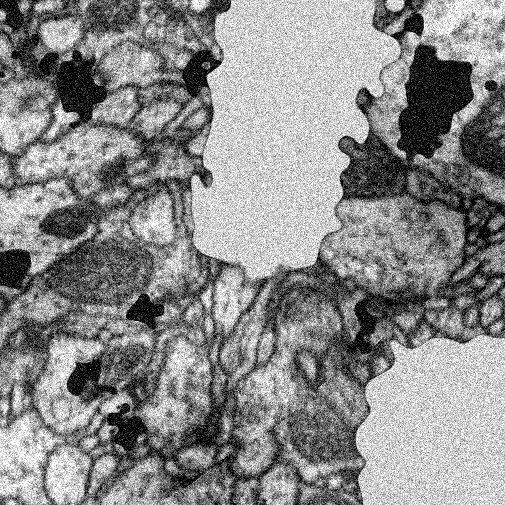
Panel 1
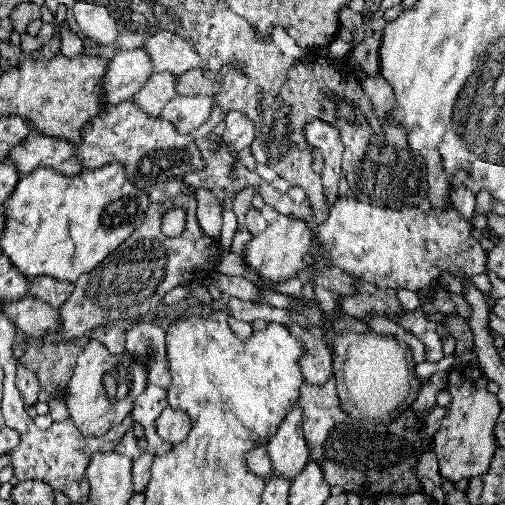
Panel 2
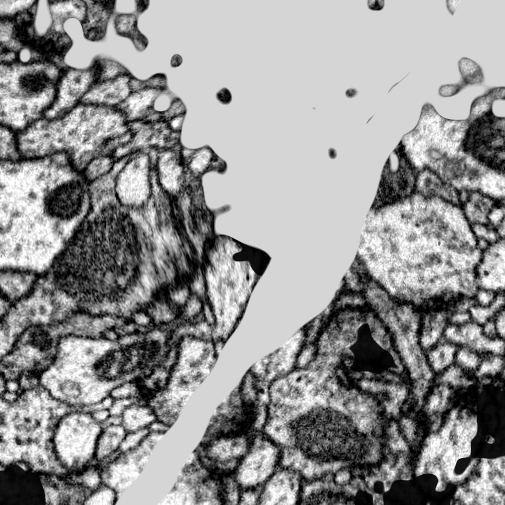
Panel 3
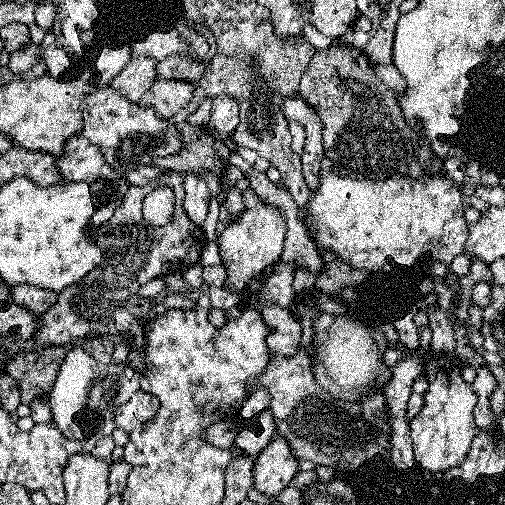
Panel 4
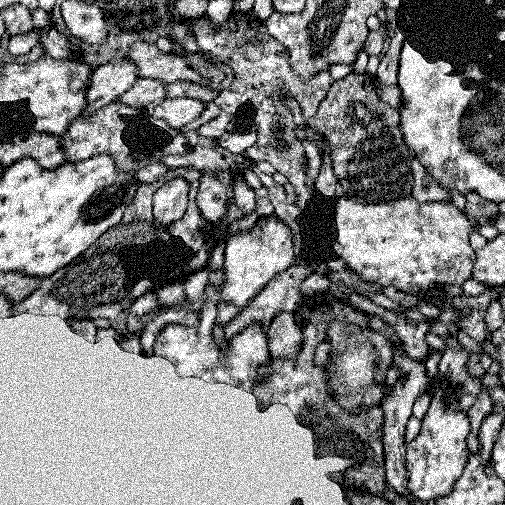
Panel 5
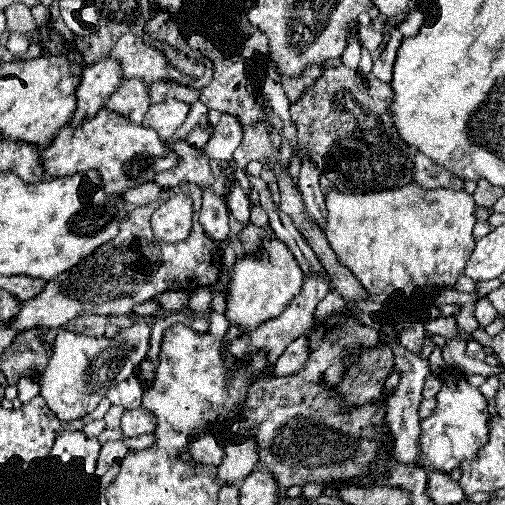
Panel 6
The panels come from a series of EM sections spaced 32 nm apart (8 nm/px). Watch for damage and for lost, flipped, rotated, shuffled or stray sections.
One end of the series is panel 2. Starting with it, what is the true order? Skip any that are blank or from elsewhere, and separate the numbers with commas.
2, 4, 5, 6, 1, 3

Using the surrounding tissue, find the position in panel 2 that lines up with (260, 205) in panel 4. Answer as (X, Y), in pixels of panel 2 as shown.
(281, 222)

